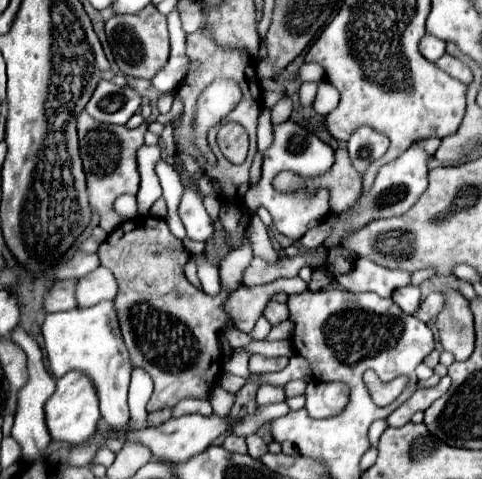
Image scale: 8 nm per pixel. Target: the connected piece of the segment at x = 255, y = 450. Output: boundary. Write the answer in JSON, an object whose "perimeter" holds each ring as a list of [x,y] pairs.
{"perimeter":[[[251,436],[251,438],[247,438],[247,446],[249,446],[249,456],[253,456],[253,458],[261,458],[263,454],[267,454],[267,444],[261,440],[261,438],[257,438],[257,436]]]}

